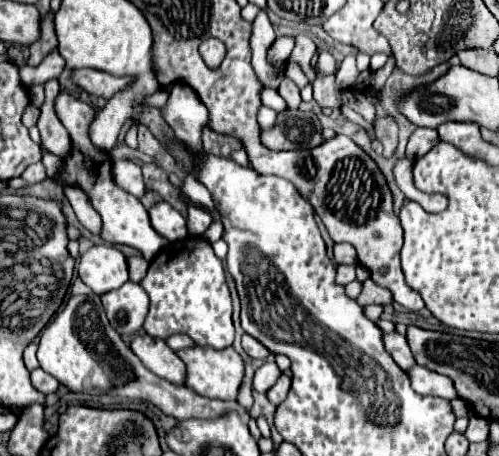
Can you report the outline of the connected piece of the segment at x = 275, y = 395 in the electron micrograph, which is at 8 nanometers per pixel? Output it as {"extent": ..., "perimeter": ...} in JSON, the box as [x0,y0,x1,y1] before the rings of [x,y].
{"extent":[266,374,292,406],"perimeter":[[[282,374],[282,376],[278,378],[278,382],[266,392],[268,400],[270,400],[274,406],[278,406],[282,400],[286,400],[286,396],[288,396],[288,392],[290,392],[290,384],[292,384],[292,380],[290,380],[286,374]]]}

